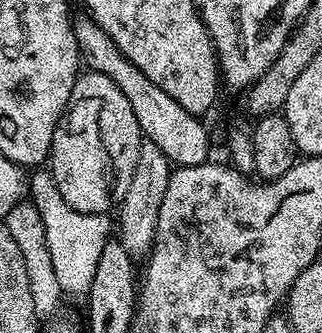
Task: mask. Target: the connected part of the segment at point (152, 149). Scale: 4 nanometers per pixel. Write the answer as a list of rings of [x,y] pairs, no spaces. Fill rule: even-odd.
[[[142,138],[139,145],[139,157],[135,157],[135,173],[131,173],[131,185],[127,185],[127,193],[121,198],[121,244],[134,261],[149,258],[155,229],[159,225],[159,209],[163,206],[163,197],[167,193],[167,181],[173,175],[175,167],[163,150],[149,139]]]

